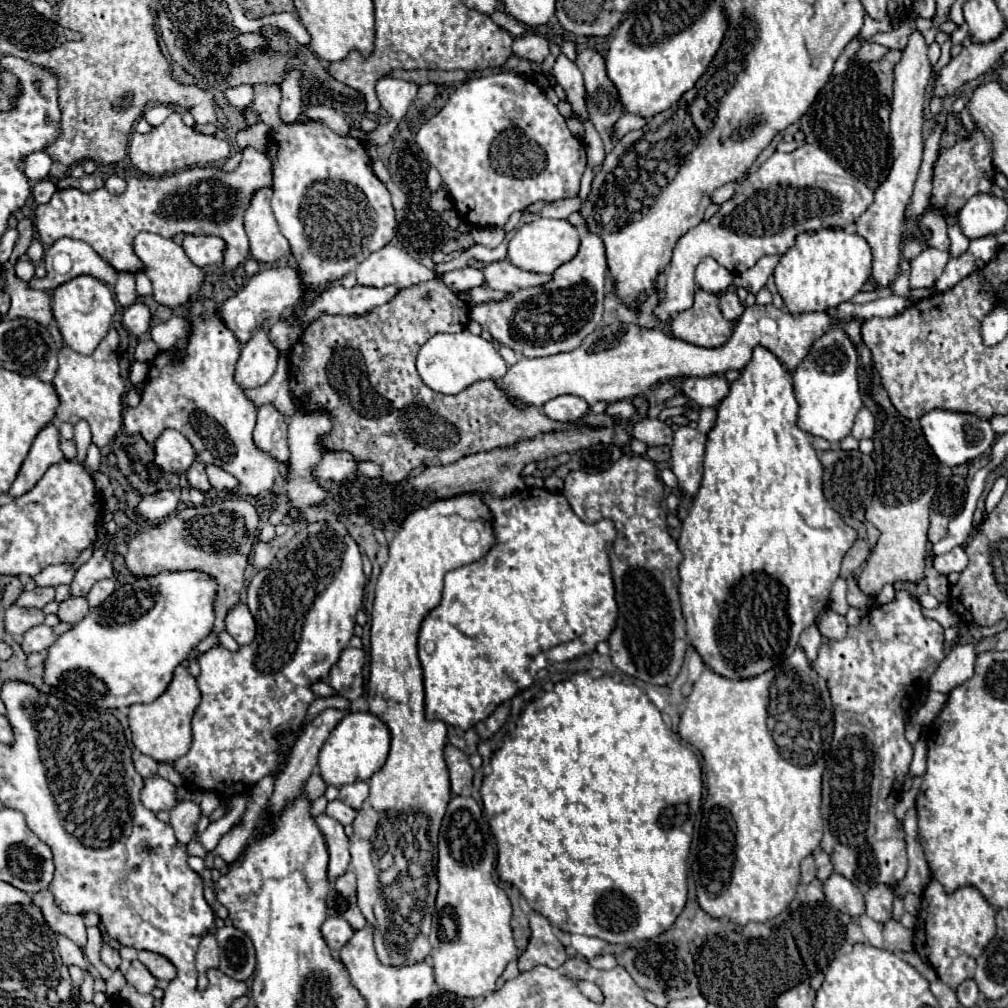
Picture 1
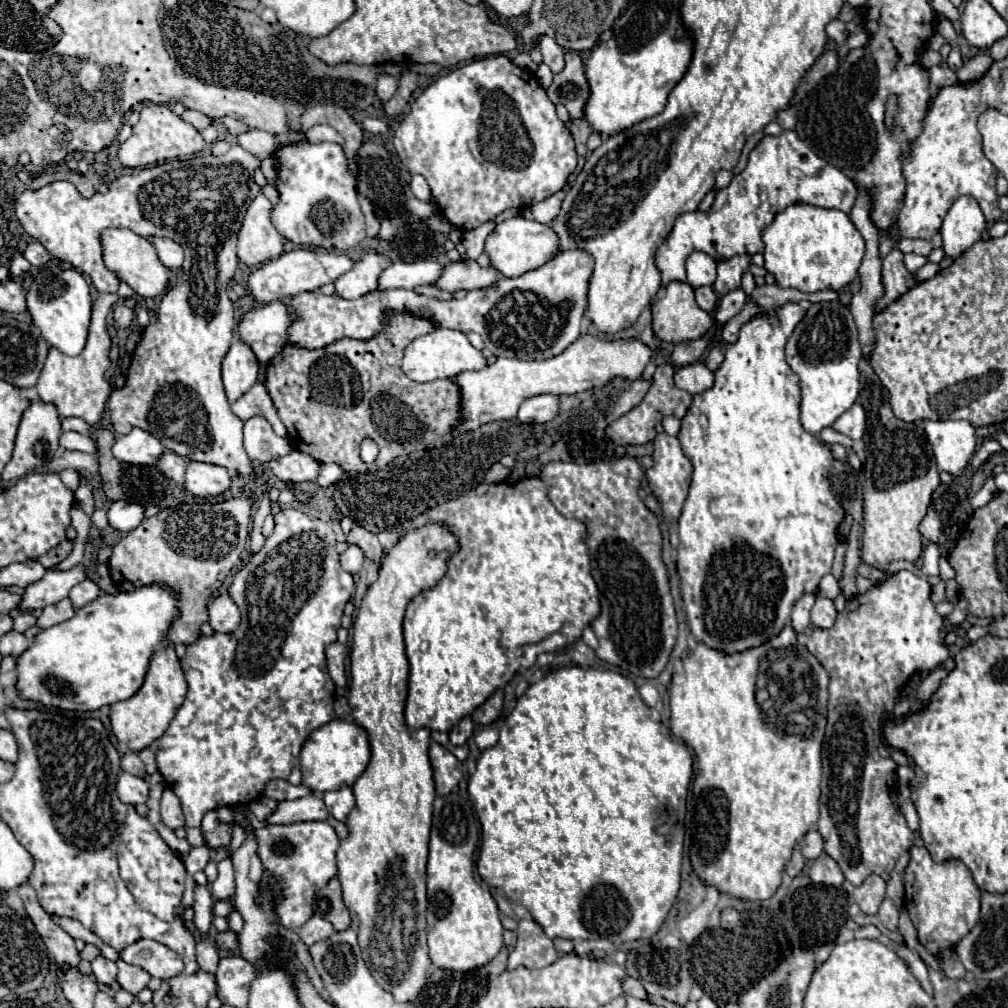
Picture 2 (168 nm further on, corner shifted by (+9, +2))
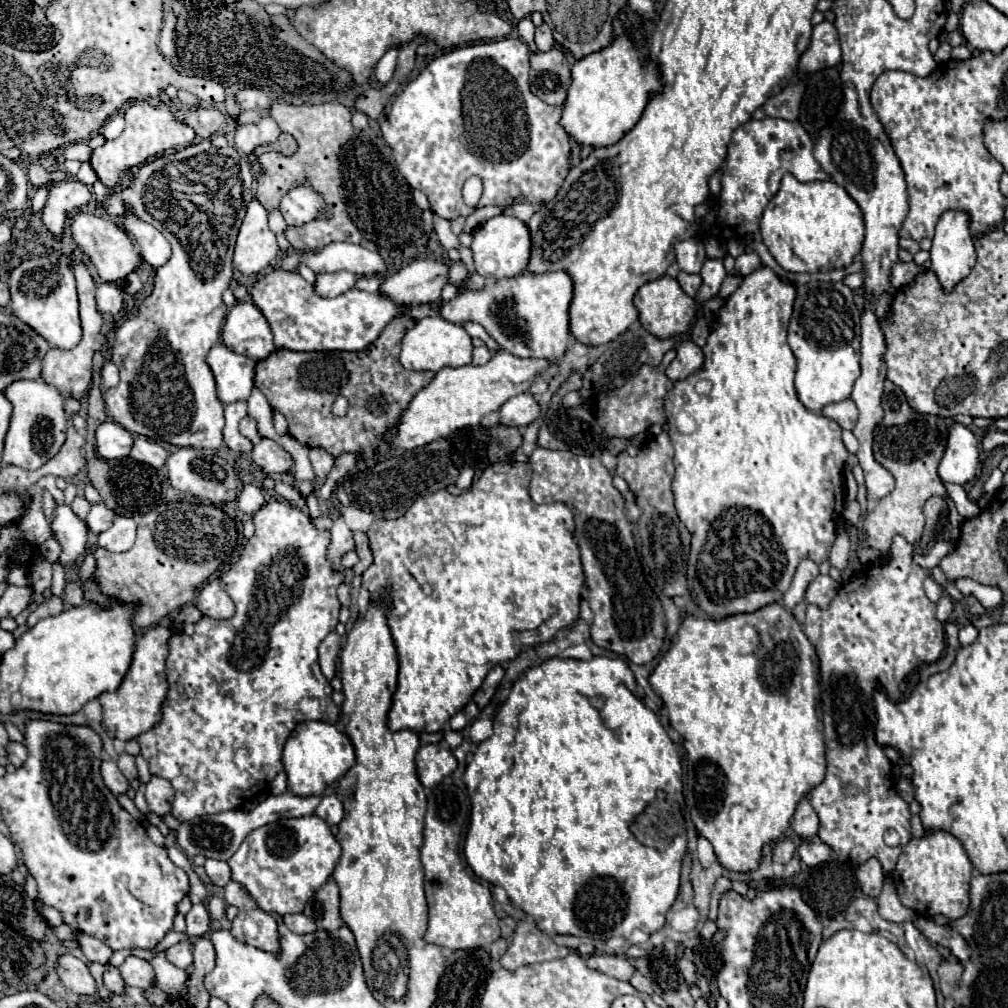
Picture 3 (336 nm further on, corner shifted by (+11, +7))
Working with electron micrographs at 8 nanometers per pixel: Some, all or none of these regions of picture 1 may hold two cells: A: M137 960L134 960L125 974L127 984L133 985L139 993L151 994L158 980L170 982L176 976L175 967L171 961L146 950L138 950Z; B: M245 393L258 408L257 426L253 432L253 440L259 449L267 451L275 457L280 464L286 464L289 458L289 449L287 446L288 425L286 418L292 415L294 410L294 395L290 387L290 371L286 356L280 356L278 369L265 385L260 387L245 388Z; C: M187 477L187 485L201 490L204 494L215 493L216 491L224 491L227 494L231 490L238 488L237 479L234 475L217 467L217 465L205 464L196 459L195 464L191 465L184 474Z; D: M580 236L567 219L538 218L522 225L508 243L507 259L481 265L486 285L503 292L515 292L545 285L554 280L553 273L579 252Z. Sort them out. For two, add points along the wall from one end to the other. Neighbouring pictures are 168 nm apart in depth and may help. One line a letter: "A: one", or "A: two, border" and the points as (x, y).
A: two, border (137, 960), (148, 970), (157, 980)
B: two, border (257, 407), (260, 404), (270, 403), (285, 418)
C: two, border (206, 464), (205, 471), (213, 492)
D: two, border (506, 259), (524, 270), (552, 274)

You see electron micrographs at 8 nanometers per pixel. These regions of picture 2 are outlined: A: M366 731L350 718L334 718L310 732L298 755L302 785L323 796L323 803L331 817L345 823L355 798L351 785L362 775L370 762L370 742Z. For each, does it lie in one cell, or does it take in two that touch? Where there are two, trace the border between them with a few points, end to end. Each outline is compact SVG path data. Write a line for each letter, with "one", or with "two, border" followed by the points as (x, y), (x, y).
A: two, border (350, 787), (346, 785), (340, 786), (334, 790), (327, 790), (322, 795)

